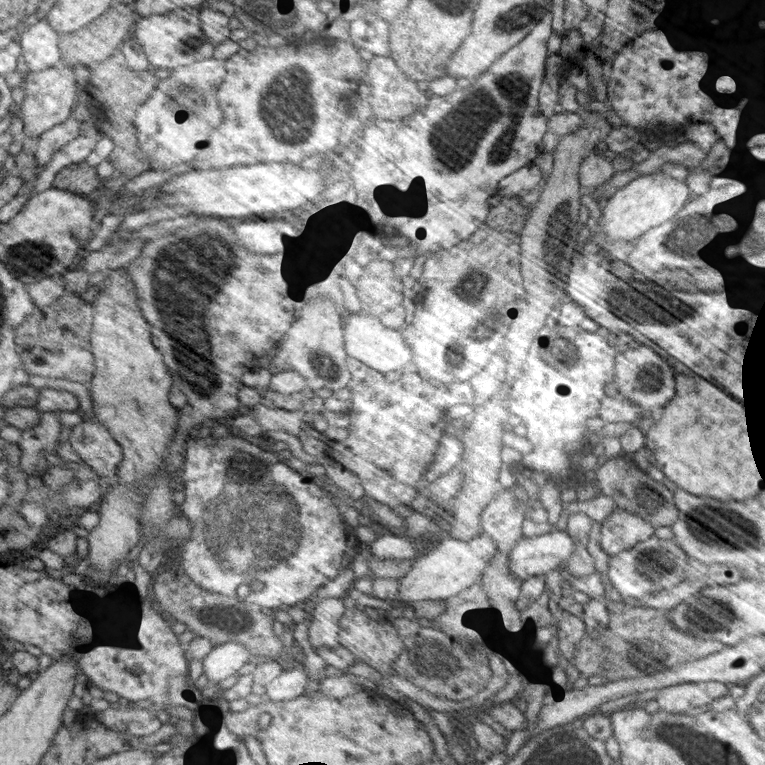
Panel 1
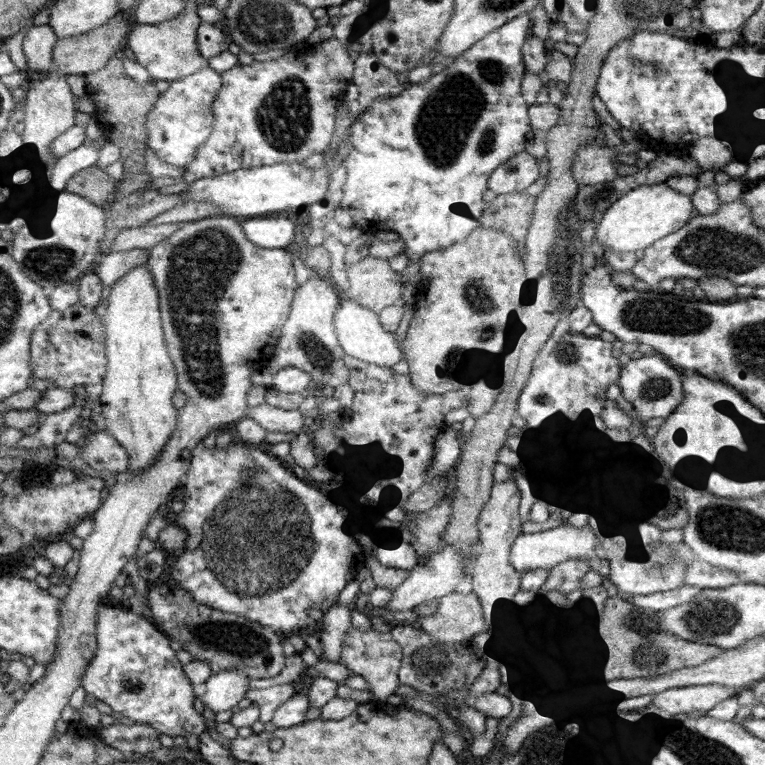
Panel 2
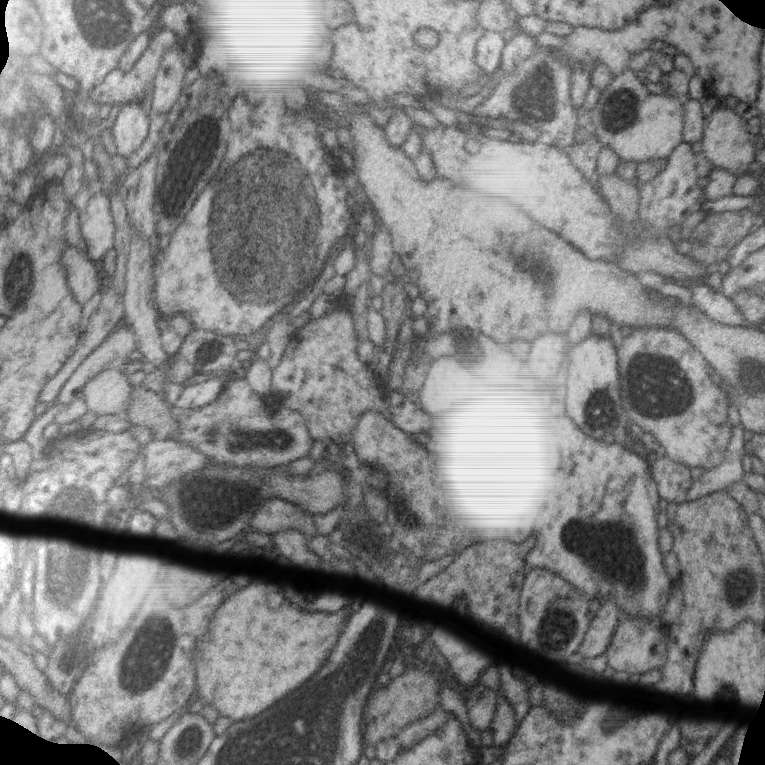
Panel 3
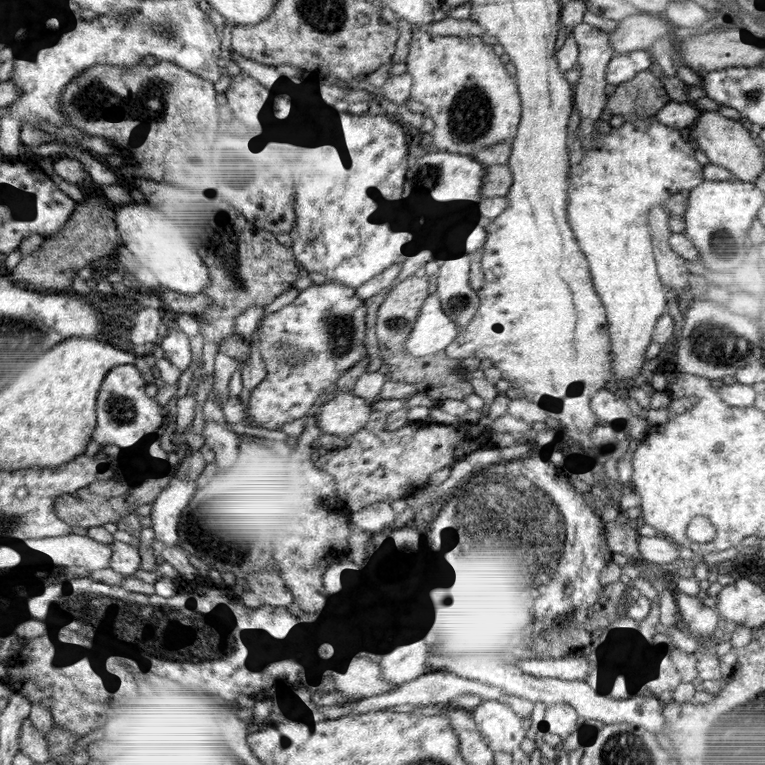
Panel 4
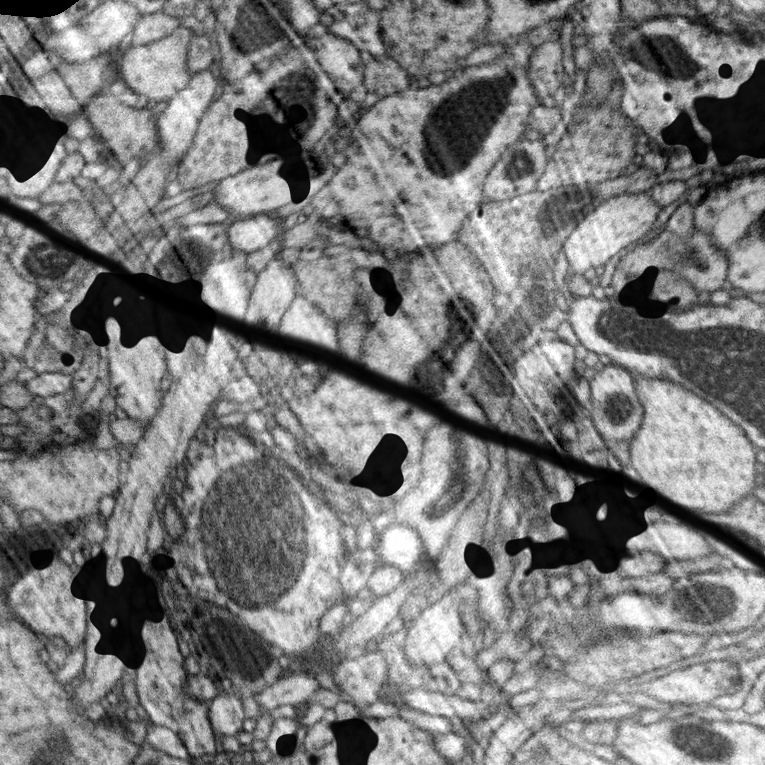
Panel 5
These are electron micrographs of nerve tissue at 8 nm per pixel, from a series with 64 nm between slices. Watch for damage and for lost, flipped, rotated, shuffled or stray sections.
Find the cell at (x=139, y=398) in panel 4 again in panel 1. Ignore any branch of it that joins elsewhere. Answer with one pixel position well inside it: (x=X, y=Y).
(x=643, y=377)

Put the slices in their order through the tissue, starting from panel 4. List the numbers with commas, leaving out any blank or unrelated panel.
4, 3, 5, 2, 1

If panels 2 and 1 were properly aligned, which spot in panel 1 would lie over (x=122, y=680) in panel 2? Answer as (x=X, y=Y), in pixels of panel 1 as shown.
(x=125, y=664)

